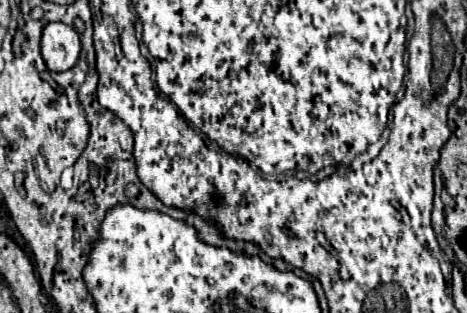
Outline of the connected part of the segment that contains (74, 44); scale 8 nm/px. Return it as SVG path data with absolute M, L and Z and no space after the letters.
M50 22L42 30L40 52L48 70L70 70L80 54L80 38L70 26L64 26L62 22Z

